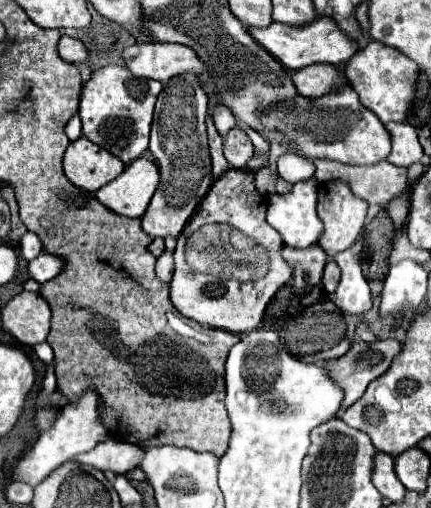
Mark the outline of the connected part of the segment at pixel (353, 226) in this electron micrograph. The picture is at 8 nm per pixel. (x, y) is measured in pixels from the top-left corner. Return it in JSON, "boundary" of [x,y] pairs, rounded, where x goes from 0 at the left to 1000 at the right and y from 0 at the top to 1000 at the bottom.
{"boundary":[[[768,354],[768,358],[740,362],[735,421],[740,421],[740,429],[745,429],[749,441],[754,441],[754,461],[745,465],[740,484],[745,484],[763,504],[773,504],[773,500],[782,500],[782,496],[805,492],[805,488],[828,472],[828,465],[838,461],[838,449],[842,449],[847,425],[852,425],[852,402],[814,378],[814,370],[810,370],[805,358],[796,358],[796,354]]]}

